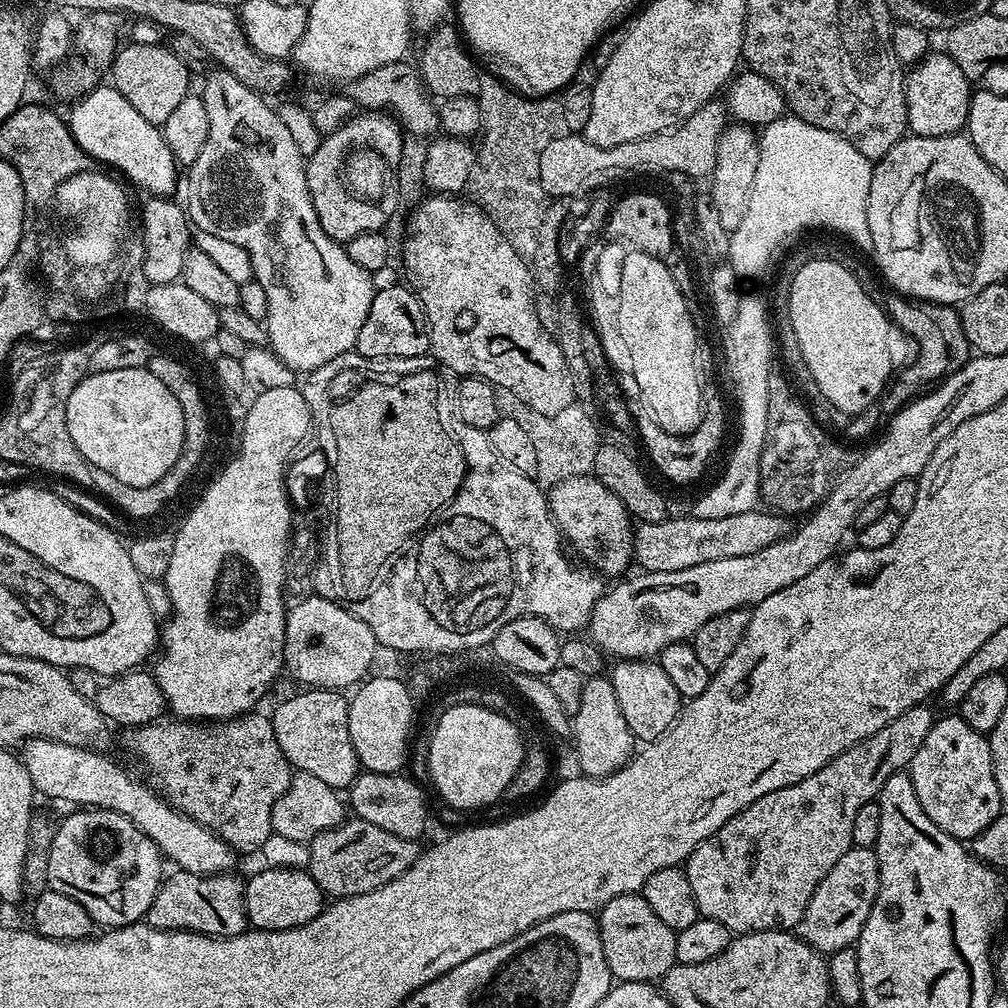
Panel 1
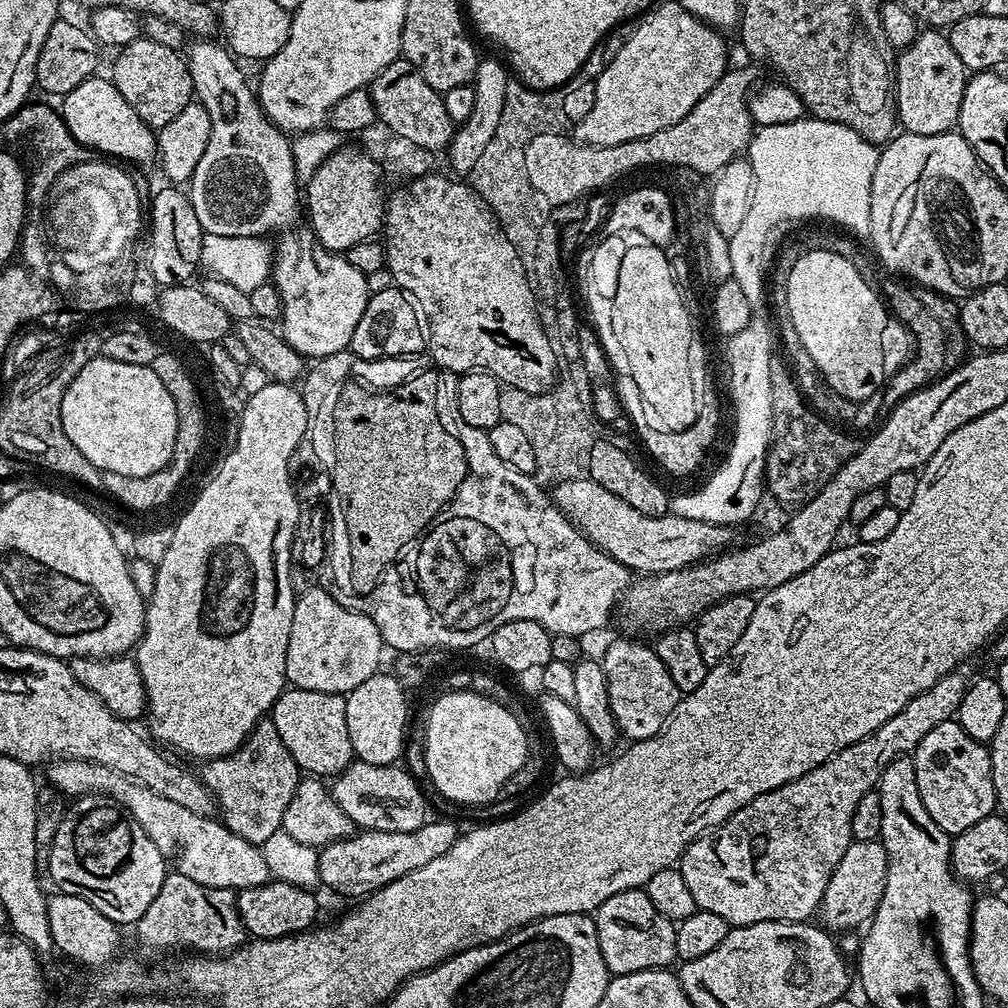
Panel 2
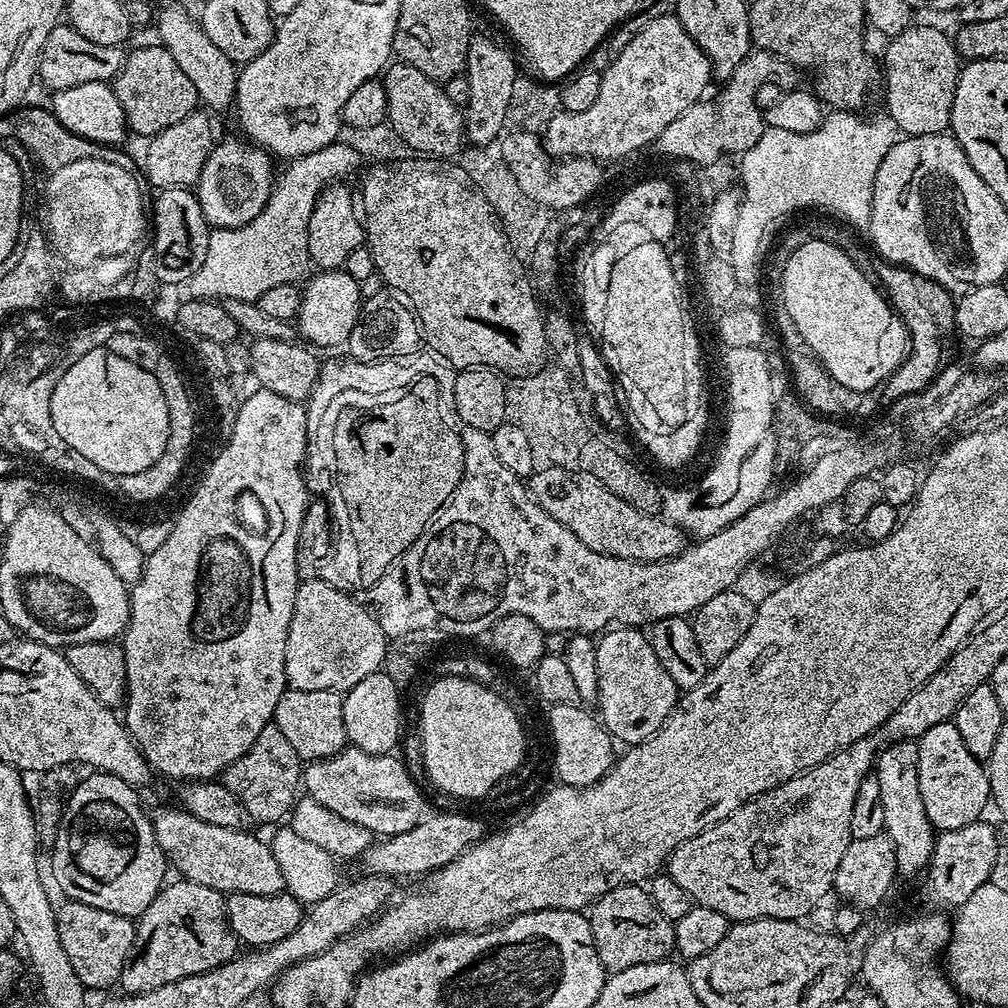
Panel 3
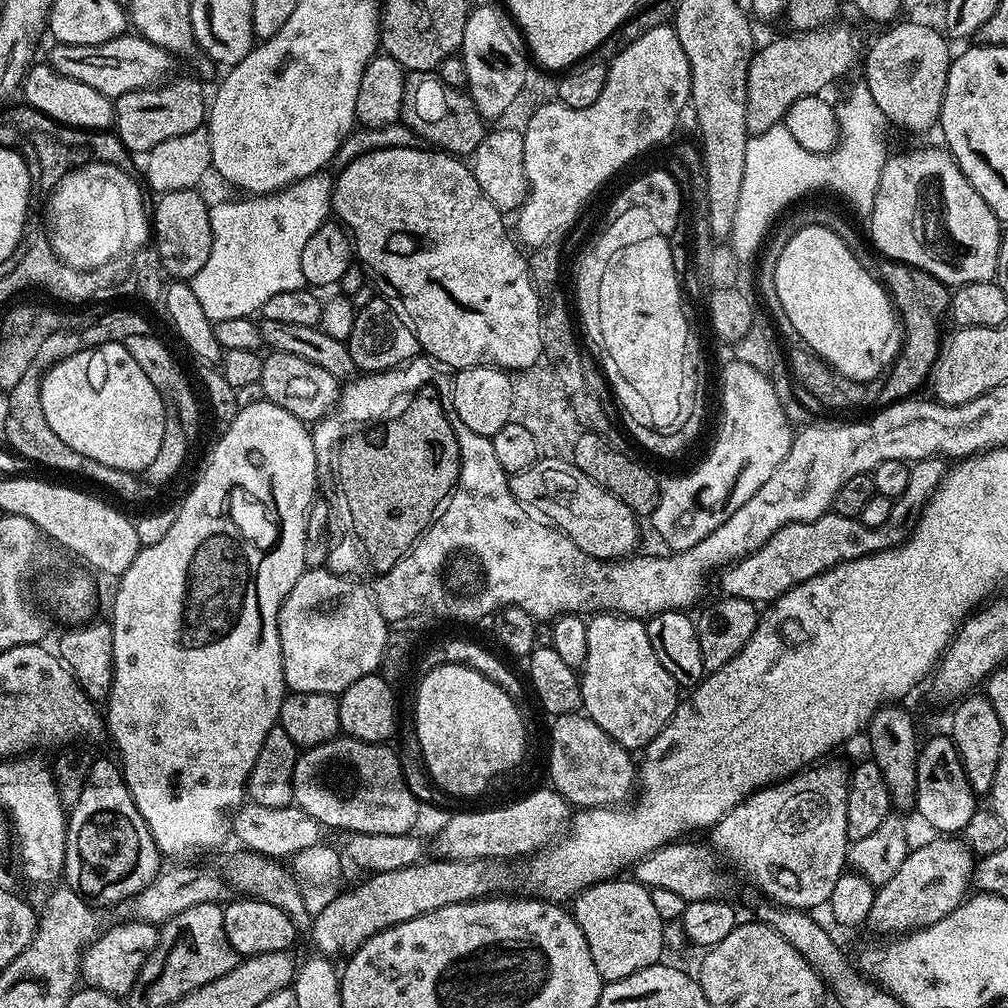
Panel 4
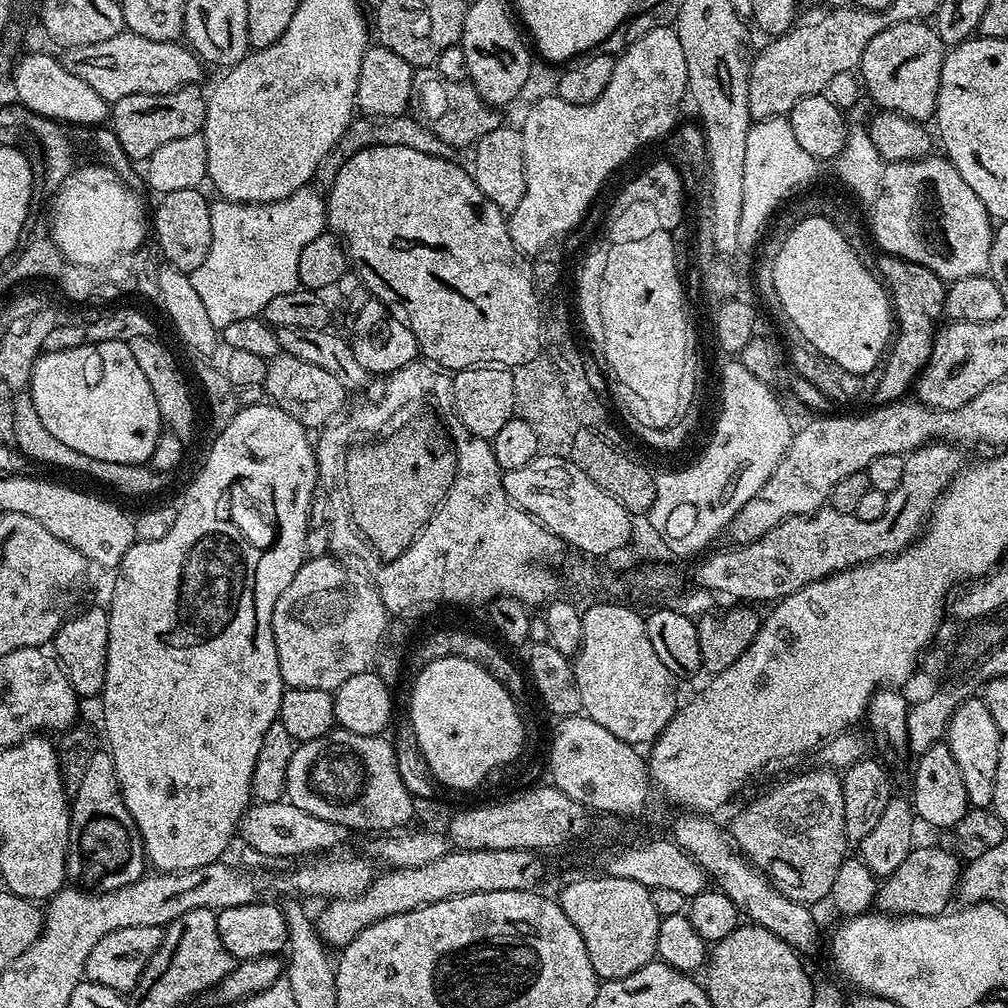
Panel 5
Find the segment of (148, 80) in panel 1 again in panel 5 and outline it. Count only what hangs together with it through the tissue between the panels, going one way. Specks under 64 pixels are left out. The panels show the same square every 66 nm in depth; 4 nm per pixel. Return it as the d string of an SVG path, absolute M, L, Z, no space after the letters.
M196 86L179 88L170 94L130 94L110 104L110 127L122 148L133 162L147 161L158 146L174 142L174 138L186 138L204 127L208 102L205 93Z

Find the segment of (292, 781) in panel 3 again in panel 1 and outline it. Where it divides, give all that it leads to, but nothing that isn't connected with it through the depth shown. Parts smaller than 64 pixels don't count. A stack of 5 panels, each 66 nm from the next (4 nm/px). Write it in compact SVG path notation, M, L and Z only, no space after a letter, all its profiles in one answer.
M245 714L234 720L221 720L216 722L189 722L179 718L169 719L169 724L157 722L154 724L144 724L141 728L135 729L131 733L132 748L140 755L140 760L144 763L144 768L148 771L147 779L151 787L155 789L172 808L176 808L182 814L189 816L194 822L206 826L211 832L221 836L232 848L233 852L243 854L243 852L259 853L260 847L266 842L268 836L273 835L272 831L272 807L282 794L286 794L286 786L290 786L294 769L292 763L282 754L282 746L278 746L278 738L274 738L274 726L267 715L256 716L257 714Z

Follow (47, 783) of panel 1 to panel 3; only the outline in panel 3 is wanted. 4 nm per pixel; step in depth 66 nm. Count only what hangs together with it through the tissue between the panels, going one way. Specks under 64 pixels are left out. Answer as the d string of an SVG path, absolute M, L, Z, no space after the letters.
M175 807L153 811L150 819L161 850L183 879L225 894L241 892L273 896L285 891L282 870L278 870L278 862L274 862L274 854L265 841L263 844L258 837L240 828L210 826L191 816L183 807Z

